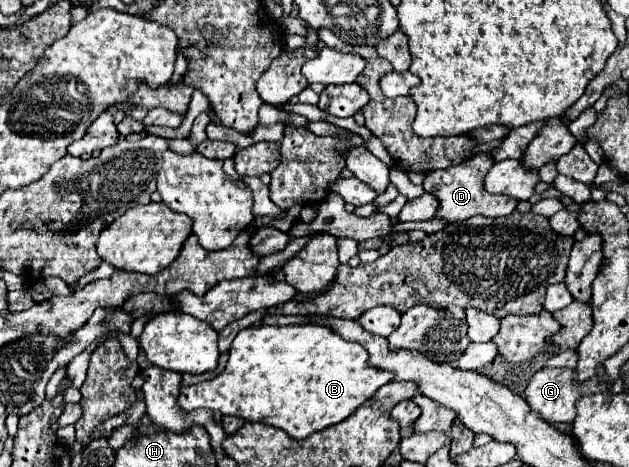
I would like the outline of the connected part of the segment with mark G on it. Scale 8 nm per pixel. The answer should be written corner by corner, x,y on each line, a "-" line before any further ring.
600,366
600,370
596,370
596,376
592,376
586,382
572,382
574,374
576,372
570,368
542,368
542,370
538,370
526,386
526,402
528,402
530,410
540,414
548,424
570,424
576,418
574,404
580,396
610,390
610,382
608,382
608,374
606,374
604,366

